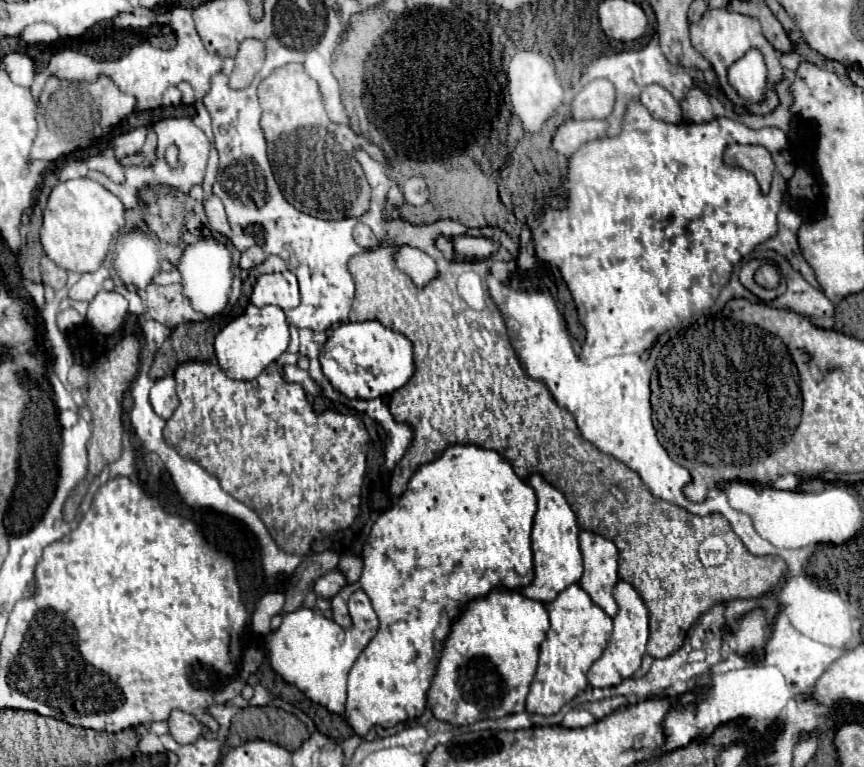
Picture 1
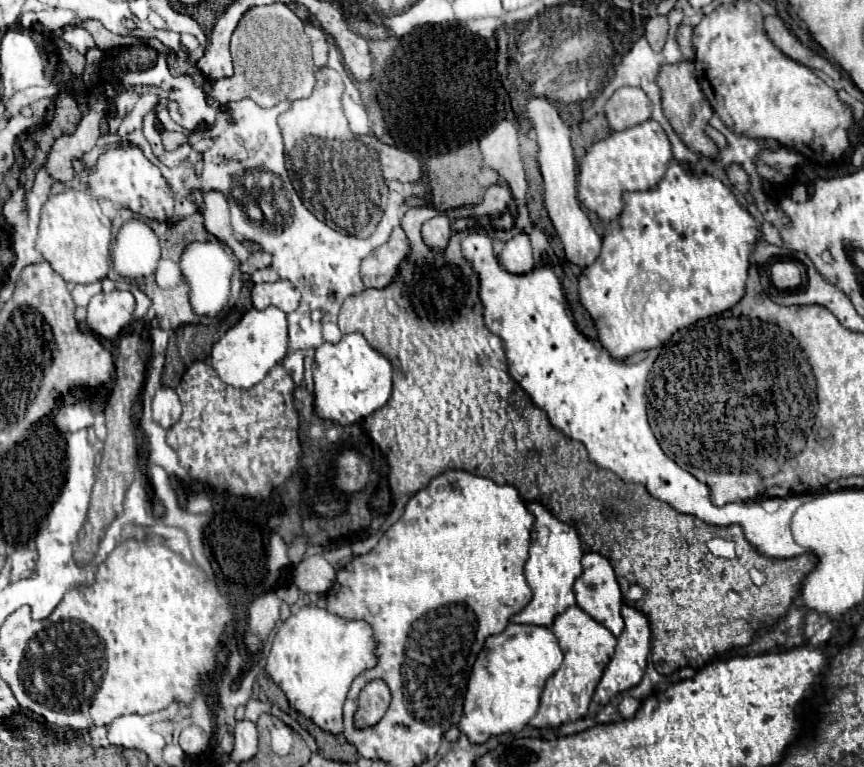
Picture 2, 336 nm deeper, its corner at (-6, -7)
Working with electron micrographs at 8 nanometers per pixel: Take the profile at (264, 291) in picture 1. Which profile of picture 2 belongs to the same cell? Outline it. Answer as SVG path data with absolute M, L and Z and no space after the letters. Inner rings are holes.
M276 281L276 283L258 283L252 289L252 303L256 309L266 309L274 305L284 313L292 313L298 303L298 291L290 285L290 281Z

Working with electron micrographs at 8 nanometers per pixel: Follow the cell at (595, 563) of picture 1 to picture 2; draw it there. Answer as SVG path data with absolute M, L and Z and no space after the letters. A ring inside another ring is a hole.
M586 553L584 555L584 559L582 559L582 575L574 583L574 597L576 597L576 605L582 611L586 611L594 621L602 623L616 637L622 633L622 629L624 629L624 621L620 617L622 593L620 593L614 569L612 569L612 565L608 563L606 557L602 557L600 553ZM588 583L592 583L592 587L588 587Z

